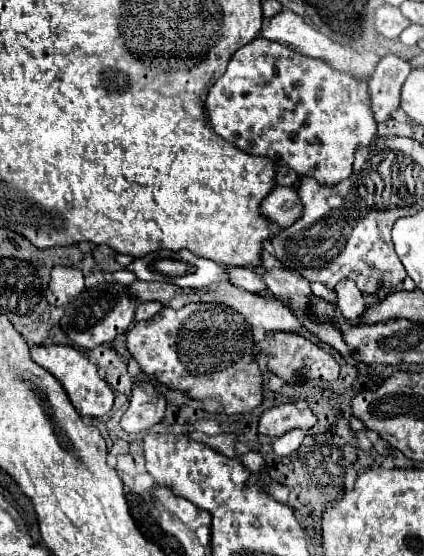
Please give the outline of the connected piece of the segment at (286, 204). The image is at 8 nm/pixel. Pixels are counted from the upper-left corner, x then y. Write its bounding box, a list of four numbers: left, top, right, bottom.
[260,187,302,227]

